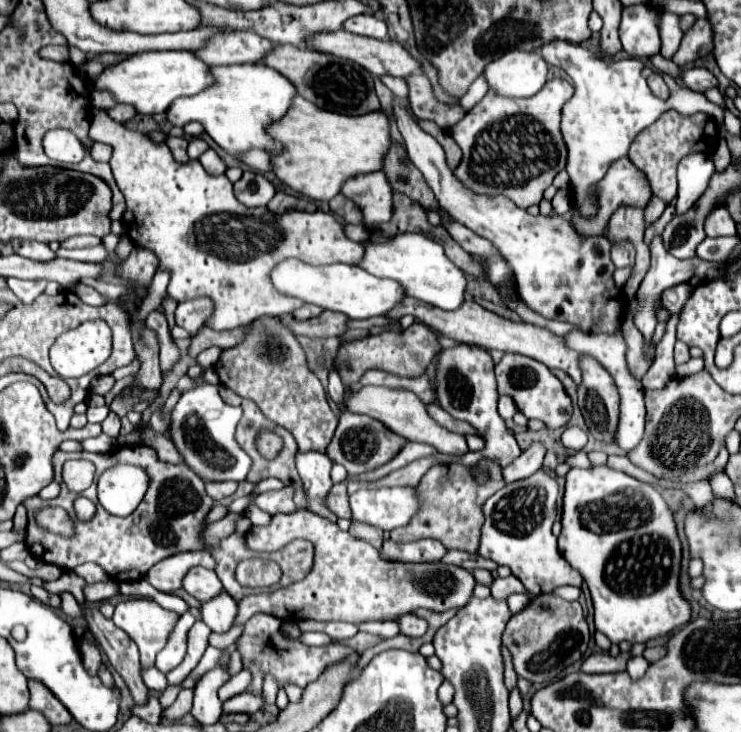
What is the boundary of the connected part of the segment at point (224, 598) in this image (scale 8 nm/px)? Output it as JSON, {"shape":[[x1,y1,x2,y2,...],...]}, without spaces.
{"shape":[[223,592,221,596,209,602,203,602,201,606,203,622,213,632,219,632,219,634,227,632,235,624,235,612,237,612,237,602,227,592]]}

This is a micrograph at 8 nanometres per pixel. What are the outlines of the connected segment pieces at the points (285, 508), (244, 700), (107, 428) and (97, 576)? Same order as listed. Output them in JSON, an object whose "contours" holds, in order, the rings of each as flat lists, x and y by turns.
{"contours":[[[285,486,285,488,281,488,281,490,273,490,273,492,263,492,263,494,259,494,259,496,255,498,255,504,257,504,261,510,269,512,271,516,275,516,275,514,279,514,279,512,287,514,287,512,295,512,295,510,297,510,297,506,295,506,295,502,293,502,293,496,295,496,295,488]],[[243,692,231,700,227,700,223,704,223,712,231,714,231,712,245,712,245,714,255,714,257,710,261,710,265,706,265,698,263,696,251,696,251,692]],[[109,412,109,416,103,420,103,432,107,436,111,436,111,438,117,438,119,436,119,428,121,428,119,418,113,412]],[[83,564,79,568,75,568,75,572,87,580,87,584,93,584,93,582,103,582,107,580,109,576,103,572,103,568,99,568,97,564]]]}

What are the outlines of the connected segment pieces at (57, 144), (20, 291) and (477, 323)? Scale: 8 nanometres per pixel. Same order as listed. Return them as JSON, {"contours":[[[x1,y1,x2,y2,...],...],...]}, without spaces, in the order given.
{"contours":[[[57,128,43,138,43,150,51,160,81,162,87,154,87,144,83,144,71,130]],[[15,277,6,278,8,288,11,288,19,298,21,302,25,304,31,304,47,286,45,280,17,280]],[[409,296,407,300,403,300,391,312,391,316,395,316,395,318,399,318,403,314,411,314,415,320,423,322,431,330,435,330,435,332,439,332,447,338,453,338,457,342,463,342,463,344,469,344,469,346,479,346,479,348,485,348,485,350,501,350,501,352,523,354,523,356,529,356,537,362,543,362,547,368,563,370,565,374,569,374,573,378,575,384,581,384,581,380,583,380,581,378,581,368,579,368,579,360,581,360,583,354,575,352,573,348,567,348,565,338,553,334,547,328,529,324,529,322,513,322,513,320,501,318,495,312,489,312,489,310,481,308,479,304,469,302,469,300,461,308,457,308,453,312,447,312,447,310,439,310,431,304,423,304,423,302]]]}

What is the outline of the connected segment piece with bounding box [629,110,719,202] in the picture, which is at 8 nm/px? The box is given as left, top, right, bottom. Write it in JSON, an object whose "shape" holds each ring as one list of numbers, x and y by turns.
{"shape":[[667,110,655,124,651,124,649,128,645,128,635,142,631,144,629,150,629,160,647,174,651,190,655,196,663,198,665,202,671,202,677,196,677,164,679,160,693,152,693,150,701,150,705,154,711,154,717,146,719,140,719,132,717,132,717,122,703,112,697,112,693,116,681,116,675,110]]}

